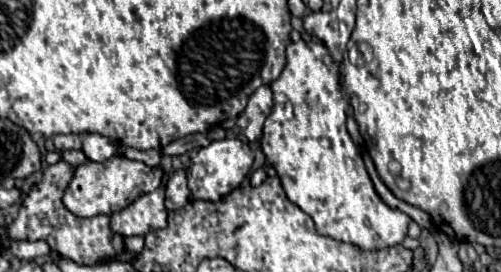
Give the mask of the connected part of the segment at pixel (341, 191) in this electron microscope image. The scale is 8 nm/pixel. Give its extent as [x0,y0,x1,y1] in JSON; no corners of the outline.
[261,41,411,251]

